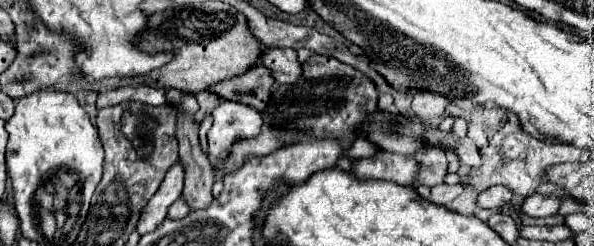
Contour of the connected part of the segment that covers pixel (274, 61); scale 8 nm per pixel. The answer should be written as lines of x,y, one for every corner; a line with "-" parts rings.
271,48
263,52
261,62
273,70
279,84
295,84
303,76
303,68
297,60
297,52
289,48

